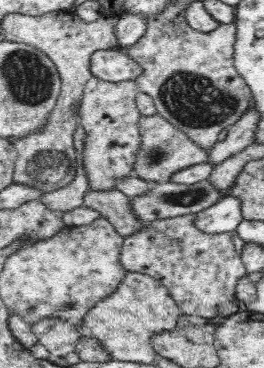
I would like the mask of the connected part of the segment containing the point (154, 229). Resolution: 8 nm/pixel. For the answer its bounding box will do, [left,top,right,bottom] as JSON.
[119,213,247,319]

